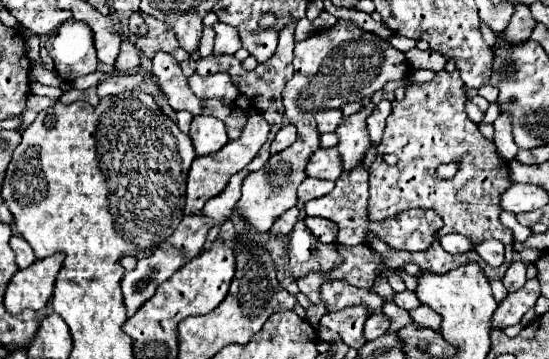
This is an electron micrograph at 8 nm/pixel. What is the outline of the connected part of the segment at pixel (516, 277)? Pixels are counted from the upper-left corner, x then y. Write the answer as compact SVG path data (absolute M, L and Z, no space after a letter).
M512 262L510 268L506 270L502 282L504 282L508 292L520 290L524 286L524 282L526 282L526 264L524 262Z

